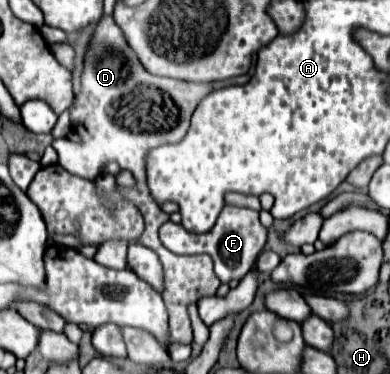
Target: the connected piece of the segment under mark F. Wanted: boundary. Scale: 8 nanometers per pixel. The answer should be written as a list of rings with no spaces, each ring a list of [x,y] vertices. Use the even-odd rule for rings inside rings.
[[[224,206],[210,232],[194,234],[182,228],[182,224],[174,224],[172,220],[168,220],[160,228],[160,240],[174,254],[208,254],[214,260],[216,276],[220,278],[220,282],[228,284],[230,280],[242,280],[250,272],[258,254],[264,250],[268,230],[260,224],[258,212],[240,206]]]

